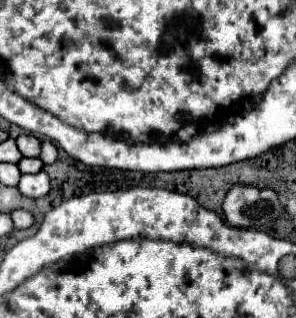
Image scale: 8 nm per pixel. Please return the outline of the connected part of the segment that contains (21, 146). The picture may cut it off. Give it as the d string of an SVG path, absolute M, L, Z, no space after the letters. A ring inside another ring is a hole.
M22 134L16 138L16 144L18 144L18 150L22 152L22 156L30 156L30 158L40 156L40 140L36 136Z

